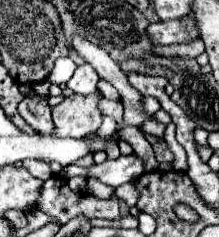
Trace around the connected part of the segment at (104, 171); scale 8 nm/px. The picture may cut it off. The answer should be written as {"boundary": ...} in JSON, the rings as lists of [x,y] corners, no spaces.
{"boundary":[[[135,152],[129,156],[119,156],[115,160],[105,160],[103,164],[93,164],[91,168],[79,168],[75,164],[63,168],[63,178],[71,176],[97,176],[101,182],[111,186],[121,186],[125,182],[135,182],[143,174],[143,158]]]}

